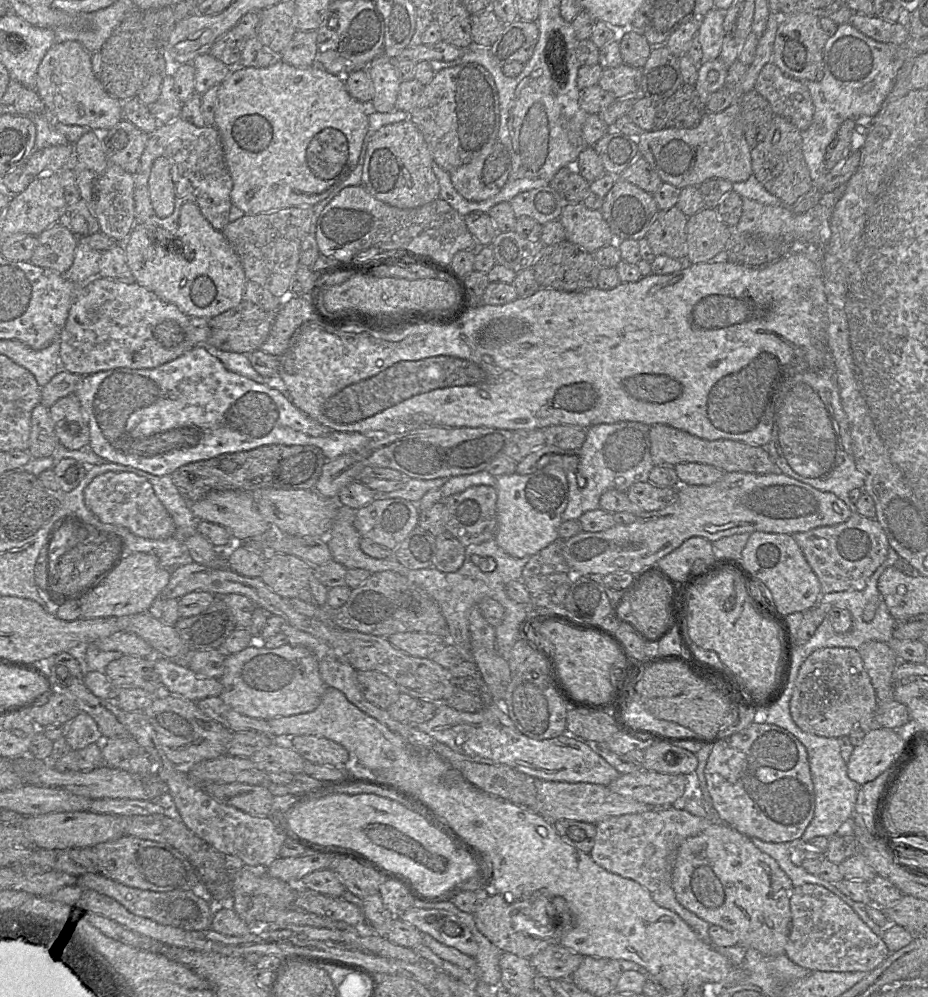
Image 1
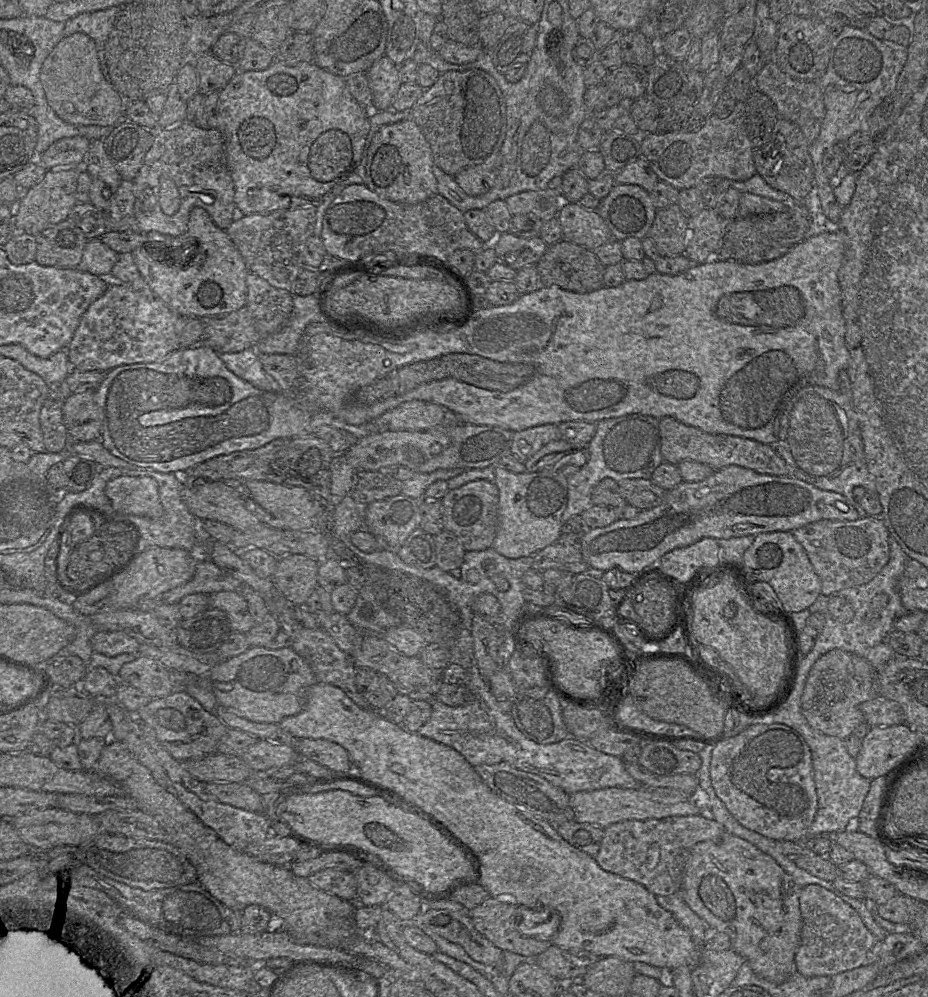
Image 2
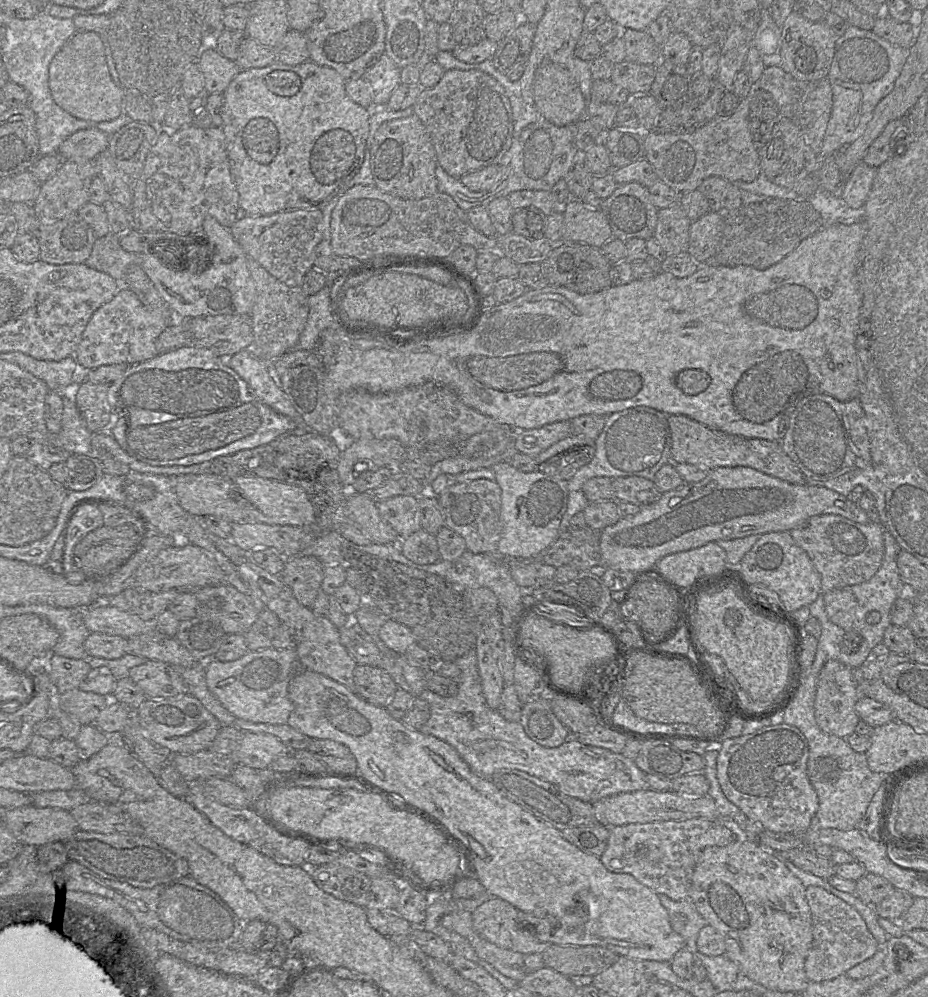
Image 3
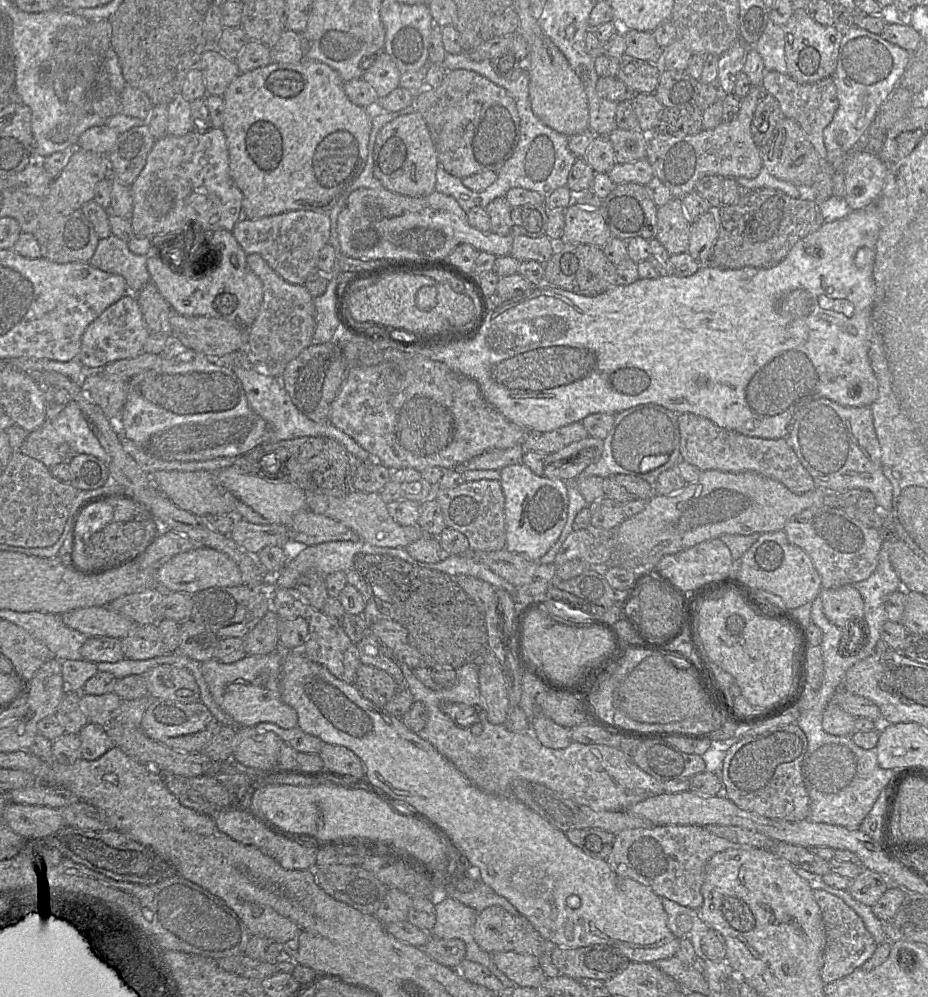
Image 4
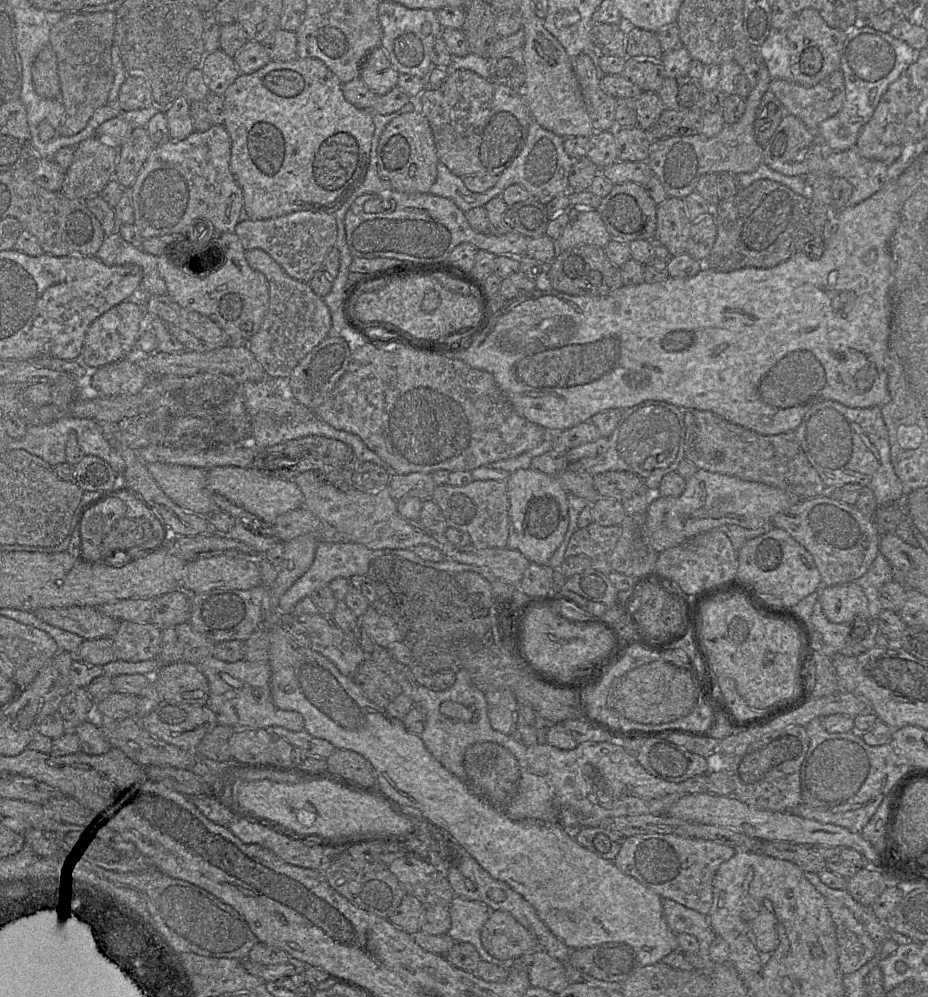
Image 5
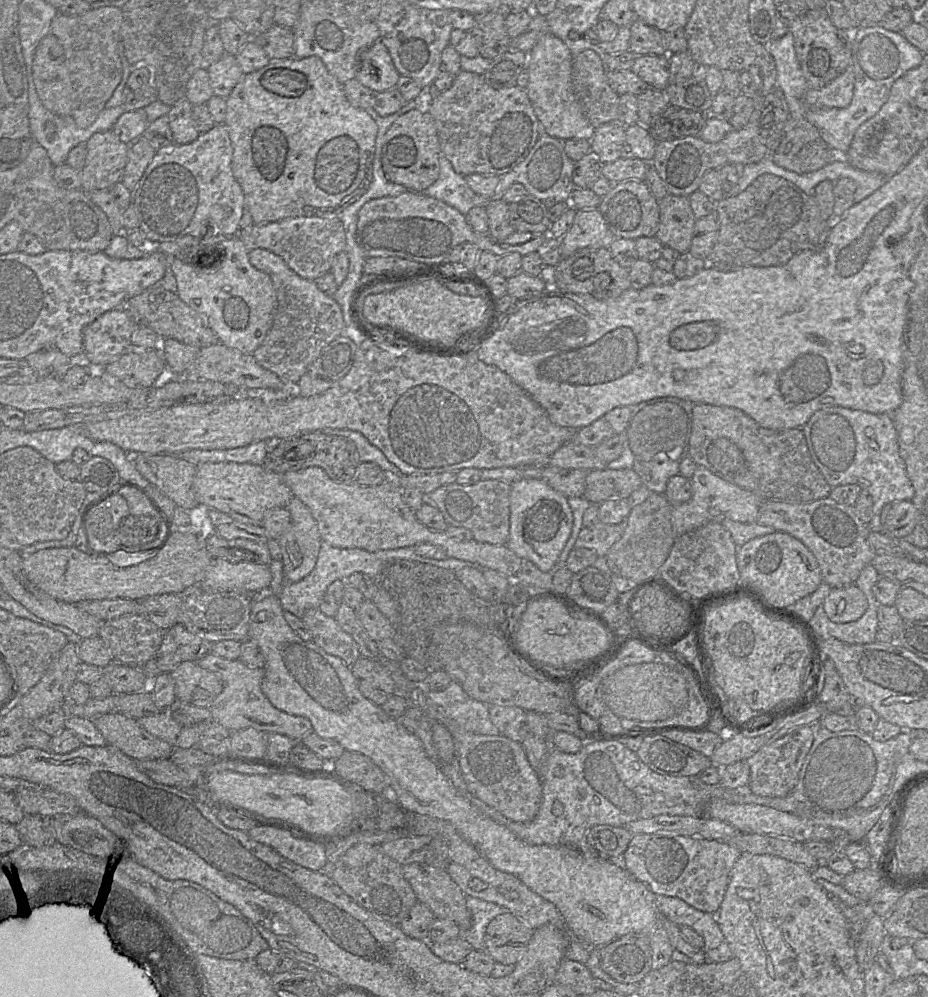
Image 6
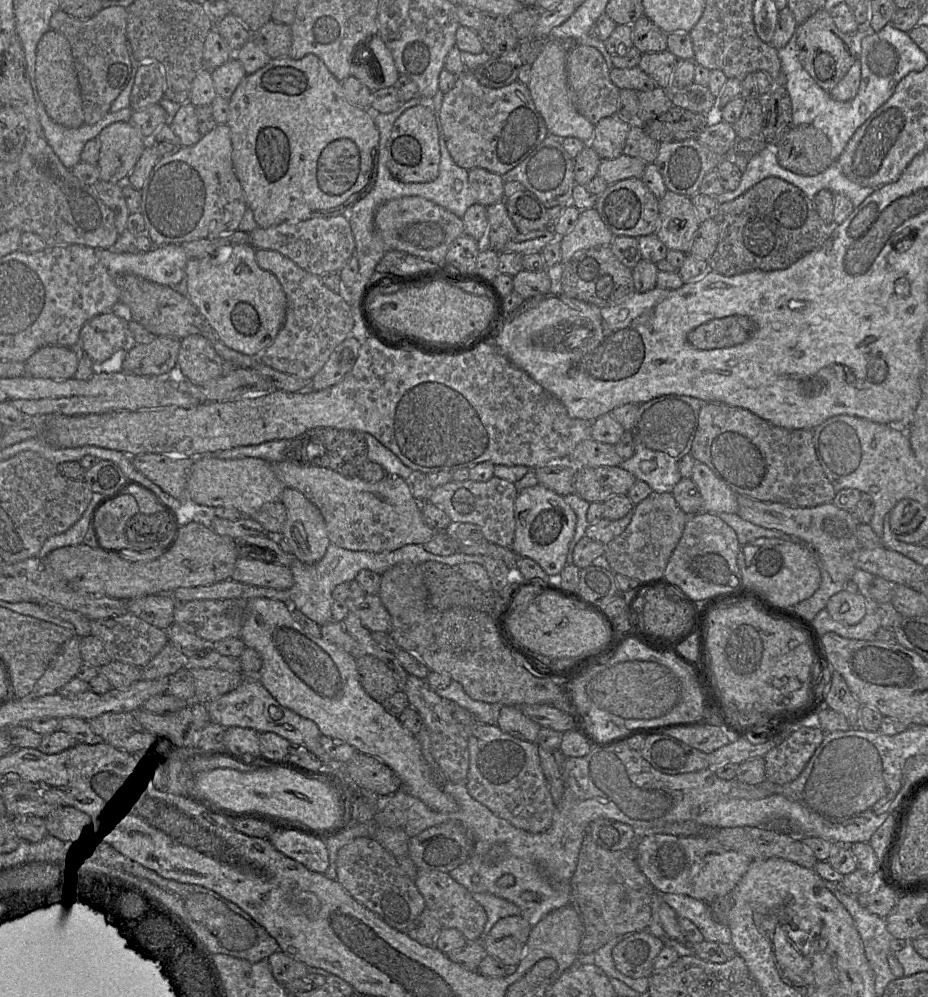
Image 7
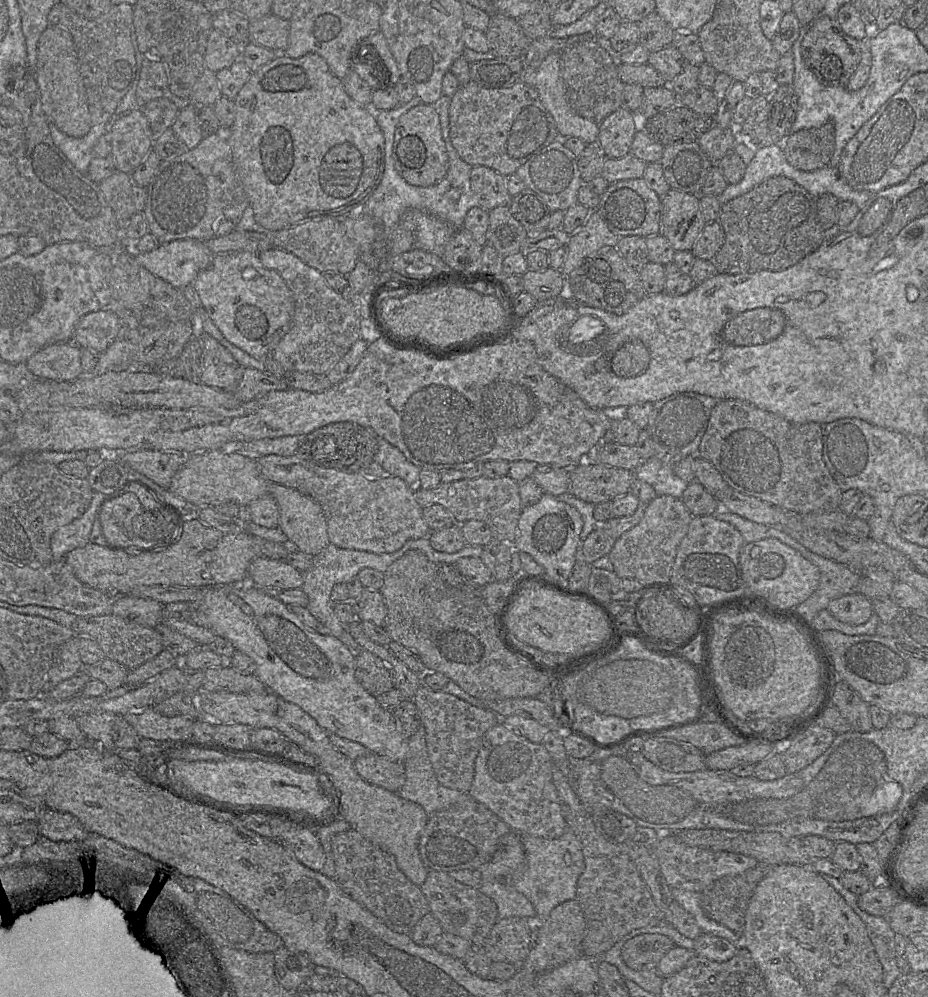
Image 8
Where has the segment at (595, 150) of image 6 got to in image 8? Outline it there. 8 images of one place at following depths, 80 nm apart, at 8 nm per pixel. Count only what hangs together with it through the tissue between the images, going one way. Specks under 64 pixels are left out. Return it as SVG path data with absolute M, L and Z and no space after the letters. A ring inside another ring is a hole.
M619 107L599 124L597 143L608 158L621 158L629 153L639 128L638 114Z

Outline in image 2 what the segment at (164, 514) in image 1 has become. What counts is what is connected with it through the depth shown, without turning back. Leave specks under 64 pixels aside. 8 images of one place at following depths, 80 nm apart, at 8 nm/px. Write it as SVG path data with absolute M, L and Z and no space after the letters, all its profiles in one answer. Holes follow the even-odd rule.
M120 476L110 480L104 492L119 513L150 519L158 519L163 514L158 486L153 479Z

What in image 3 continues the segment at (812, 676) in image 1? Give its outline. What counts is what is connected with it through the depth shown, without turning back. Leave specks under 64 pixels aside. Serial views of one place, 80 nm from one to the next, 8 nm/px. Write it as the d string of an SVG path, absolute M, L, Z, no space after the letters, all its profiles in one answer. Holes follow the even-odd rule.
M837 660L827 661L819 673L814 700L814 716L818 726L827 734L847 738L854 733L860 721L855 711L859 699L859 686L855 682L854 668Z

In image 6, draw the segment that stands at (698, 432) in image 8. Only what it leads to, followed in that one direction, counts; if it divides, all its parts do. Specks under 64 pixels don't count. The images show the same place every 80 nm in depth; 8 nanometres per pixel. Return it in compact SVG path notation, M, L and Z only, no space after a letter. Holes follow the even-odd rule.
M661 397L633 407L627 427L620 433L623 434L623 451L607 468L631 469L652 493L664 494L668 480L679 474L680 462L688 456L694 405L676 397Z

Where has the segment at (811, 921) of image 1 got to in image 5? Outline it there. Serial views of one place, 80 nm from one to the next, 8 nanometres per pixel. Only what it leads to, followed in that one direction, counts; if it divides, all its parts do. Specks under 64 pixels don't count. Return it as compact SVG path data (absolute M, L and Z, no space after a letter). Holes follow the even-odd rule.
M826 897L826 905L836 928L840 970L843 975L851 974L878 953L878 945L845 904Z

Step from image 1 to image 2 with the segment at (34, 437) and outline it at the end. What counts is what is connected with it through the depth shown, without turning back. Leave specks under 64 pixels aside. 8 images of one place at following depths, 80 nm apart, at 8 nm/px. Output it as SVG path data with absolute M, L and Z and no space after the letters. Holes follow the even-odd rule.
M48 398L40 412L40 424L46 452L61 452L68 445L68 434L63 420L62 402Z

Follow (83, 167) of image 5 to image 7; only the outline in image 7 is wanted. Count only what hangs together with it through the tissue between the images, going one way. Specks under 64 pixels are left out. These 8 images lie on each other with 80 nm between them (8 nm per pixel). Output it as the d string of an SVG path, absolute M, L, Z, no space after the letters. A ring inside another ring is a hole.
M119 121L107 126L97 139L100 144L96 163L99 181L123 184L148 145L148 141L129 121Z

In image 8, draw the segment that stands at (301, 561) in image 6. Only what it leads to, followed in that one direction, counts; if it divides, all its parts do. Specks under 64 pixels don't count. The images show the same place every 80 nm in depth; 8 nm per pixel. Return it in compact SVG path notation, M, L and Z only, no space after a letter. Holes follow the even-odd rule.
M271 483L269 494L279 507L279 527L288 540L297 545L299 552L316 556L330 544L327 520L321 505L309 496L277 483Z

